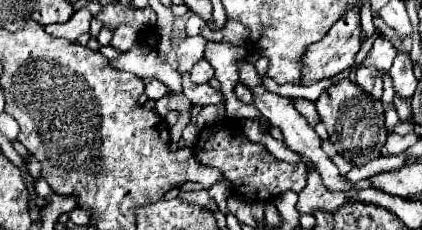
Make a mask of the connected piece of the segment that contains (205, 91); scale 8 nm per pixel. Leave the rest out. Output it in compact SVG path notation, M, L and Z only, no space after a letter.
M187 72L181 74L183 80L183 94L197 106L207 106L207 104L221 104L223 102L223 94L213 90L209 84L197 86L187 78Z

